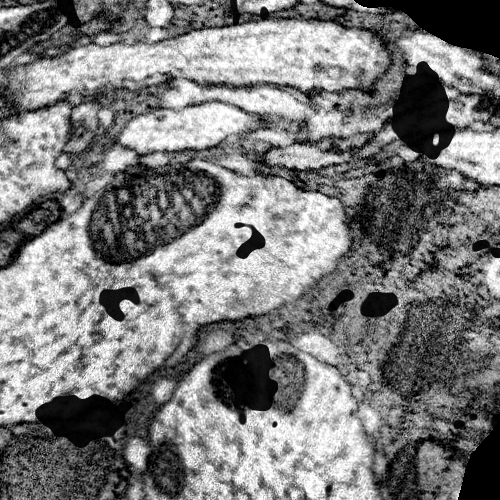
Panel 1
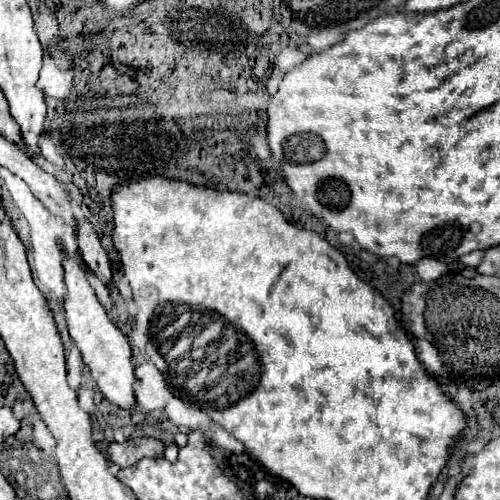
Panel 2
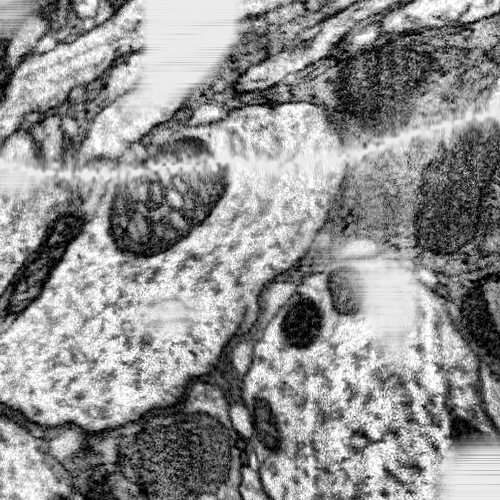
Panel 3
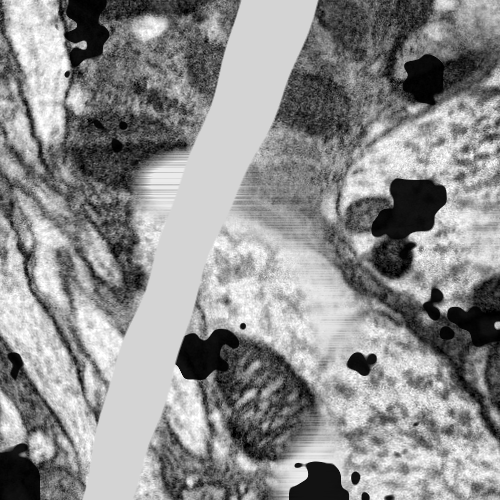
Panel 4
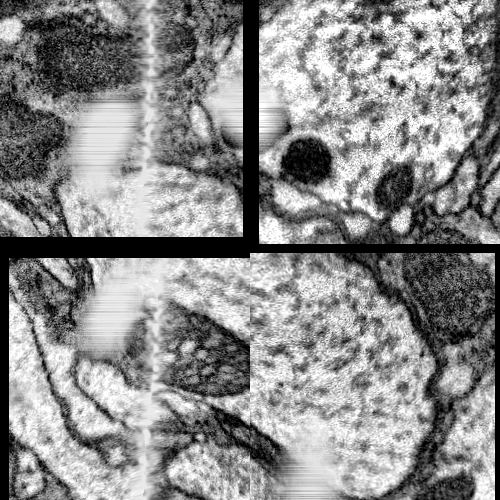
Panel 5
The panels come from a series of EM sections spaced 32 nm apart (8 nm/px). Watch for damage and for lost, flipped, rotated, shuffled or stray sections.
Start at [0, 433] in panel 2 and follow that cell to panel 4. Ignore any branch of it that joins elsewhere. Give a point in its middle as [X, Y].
[41, 448]

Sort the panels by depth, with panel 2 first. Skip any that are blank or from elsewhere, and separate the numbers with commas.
2, 4, 1, 3, 5

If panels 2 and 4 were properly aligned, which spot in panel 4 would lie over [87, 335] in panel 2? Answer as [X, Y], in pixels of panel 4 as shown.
[99, 349]

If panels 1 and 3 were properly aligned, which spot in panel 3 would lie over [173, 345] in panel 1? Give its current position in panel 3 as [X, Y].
[241, 313]

